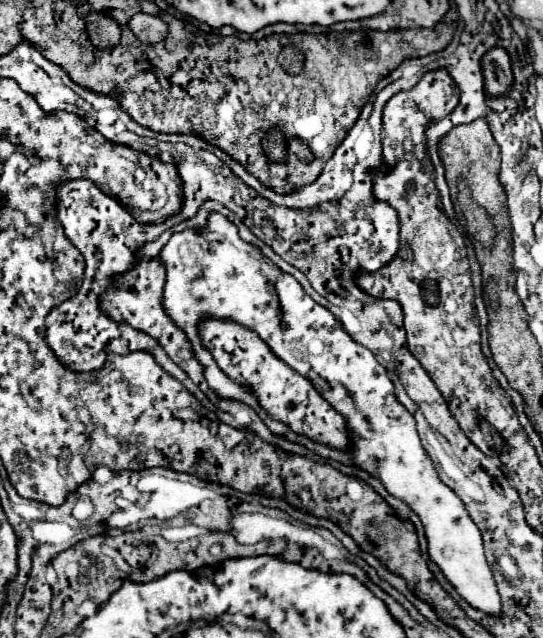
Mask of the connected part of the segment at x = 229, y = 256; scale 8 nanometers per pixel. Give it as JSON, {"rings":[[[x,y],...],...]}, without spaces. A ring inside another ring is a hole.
{"rings":[[[218,212],[210,214],[204,230],[172,234],[170,242],[162,250],[162,260],[166,264],[164,308],[188,334],[194,354],[206,368],[208,386],[222,398],[240,400],[254,408],[274,434],[288,436],[292,442],[304,444],[318,456],[360,466],[374,478],[380,478],[392,496],[404,500],[420,516],[428,538],[428,554],[456,592],[476,610],[498,616],[500,596],[484,556],[480,530],[454,490],[438,478],[432,460],[420,444],[414,416],[398,402],[394,384],[376,356],[362,344],[354,342],[348,332],[342,330],[342,324],[338,324],[334,314],[314,302],[294,276],[282,272],[256,246],[244,242],[238,236],[236,226]],[[206,318],[232,320],[246,326],[268,344],[276,358],[286,362],[300,376],[308,378],[316,392],[320,392],[322,398],[344,416],[350,432],[350,446],[346,450],[330,448],[310,440],[308,436],[296,434],[284,422],[268,416],[268,412],[258,404],[256,394],[252,394],[252,388],[234,382],[226,372],[222,372],[210,350],[202,346],[200,322]]]}

